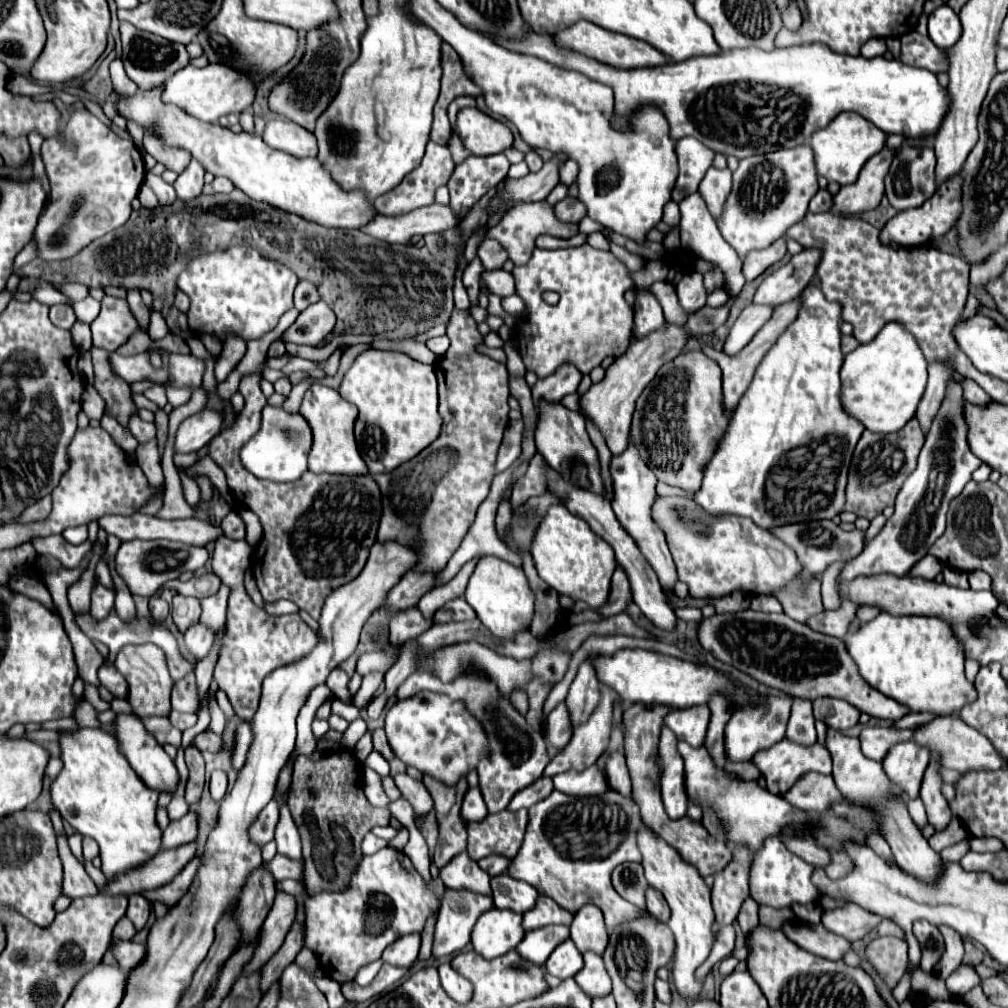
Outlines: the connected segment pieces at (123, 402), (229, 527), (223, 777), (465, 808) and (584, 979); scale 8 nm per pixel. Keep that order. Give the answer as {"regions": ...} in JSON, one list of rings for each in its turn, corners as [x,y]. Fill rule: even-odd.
{"regions":[[[[90,349],[90,353],[94,361],[96,389],[106,401],[106,413],[110,413],[122,427],[128,427],[130,417],[136,413],[130,385],[112,373],[108,365],[108,351]]],[[[230,511],[230,513],[222,519],[220,527],[222,527],[224,535],[230,537],[230,539],[244,539],[244,523],[242,523],[242,519],[240,519],[238,513]]],[[[213,772],[209,782],[209,790],[214,801],[219,802],[226,794],[228,778],[225,772]]],[[[470,787],[462,801],[462,817],[466,821],[482,821],[488,815],[480,787]]],[[[590,951],[584,953],[584,969],[574,979],[586,993],[590,993],[590,997],[604,997],[612,991],[612,981],[602,957]]]]}

